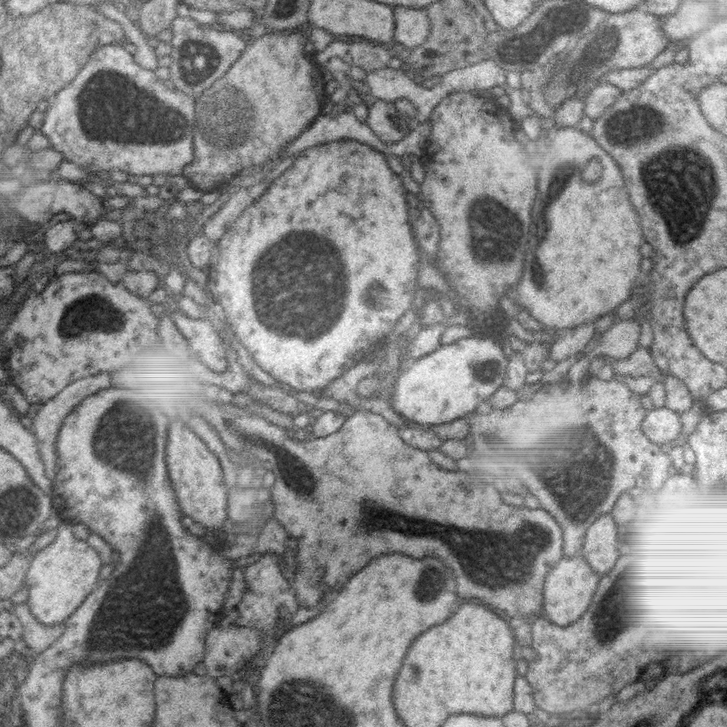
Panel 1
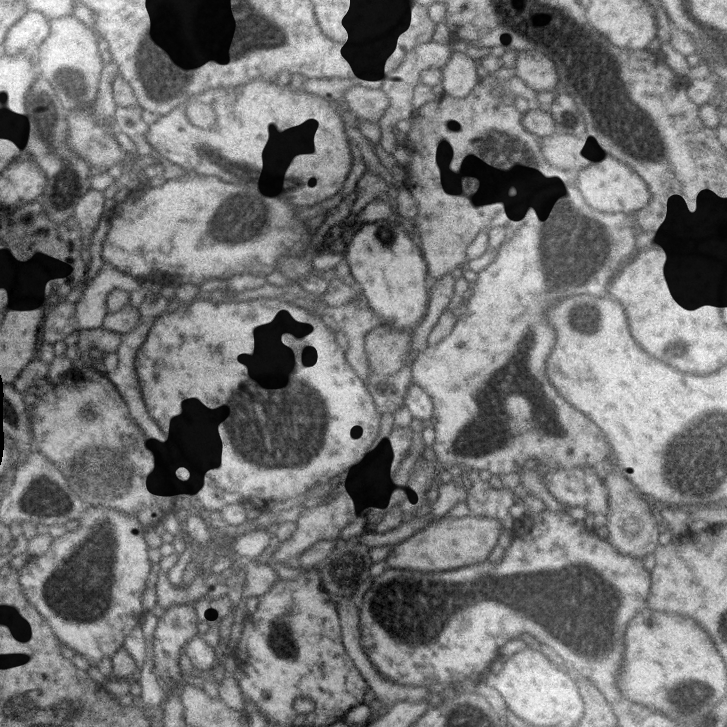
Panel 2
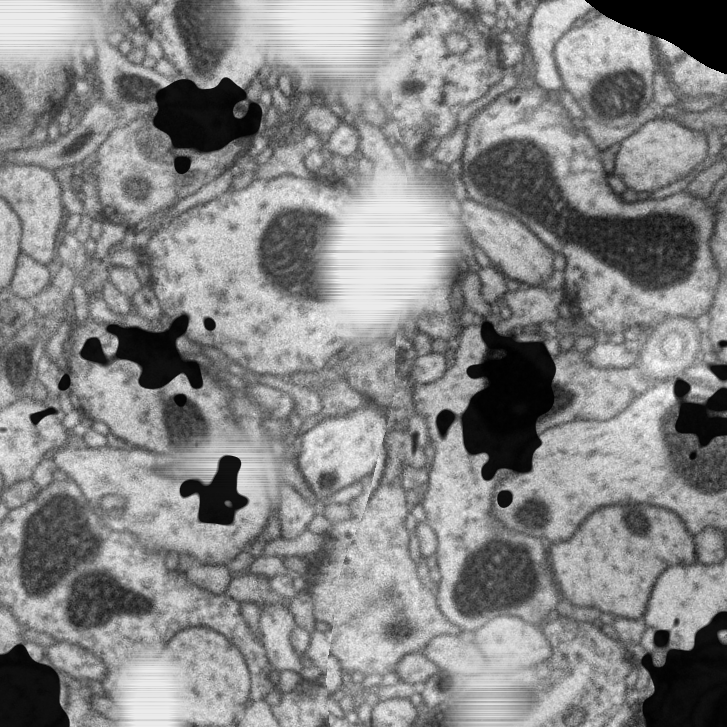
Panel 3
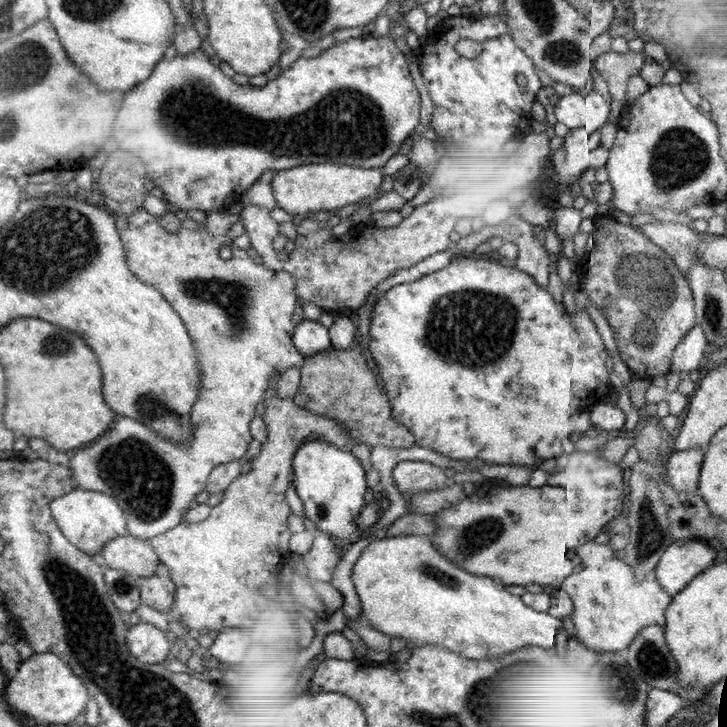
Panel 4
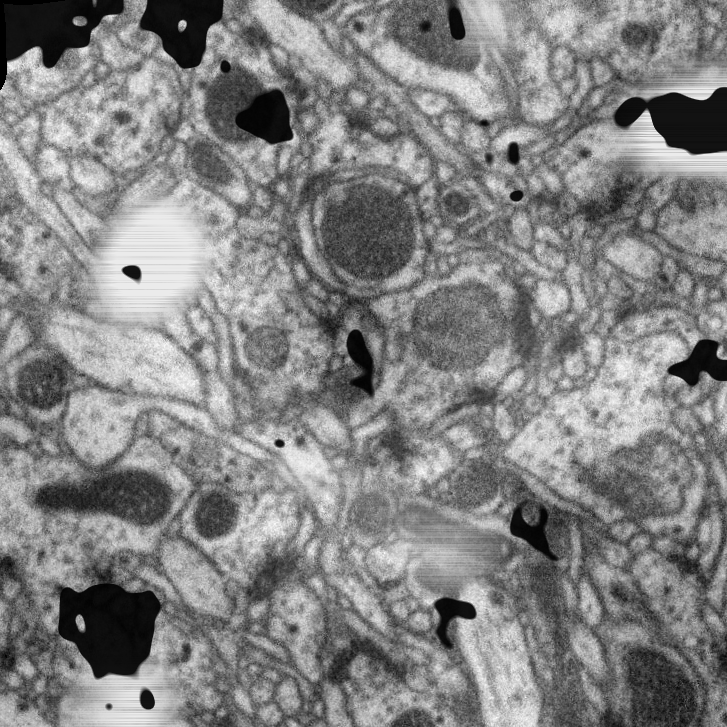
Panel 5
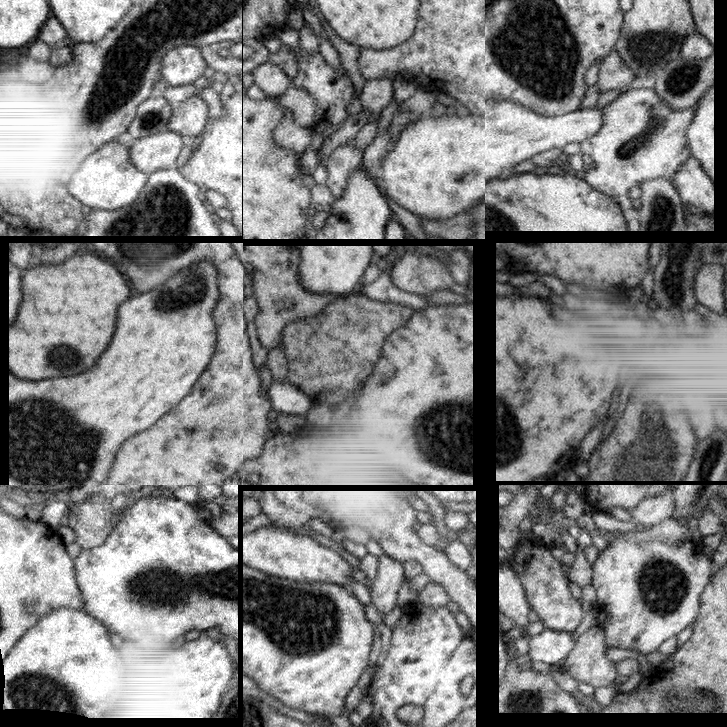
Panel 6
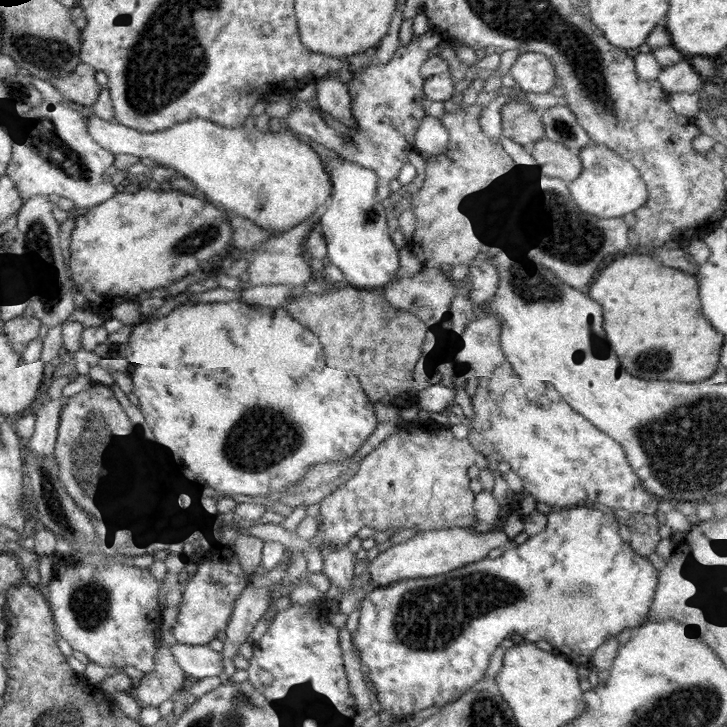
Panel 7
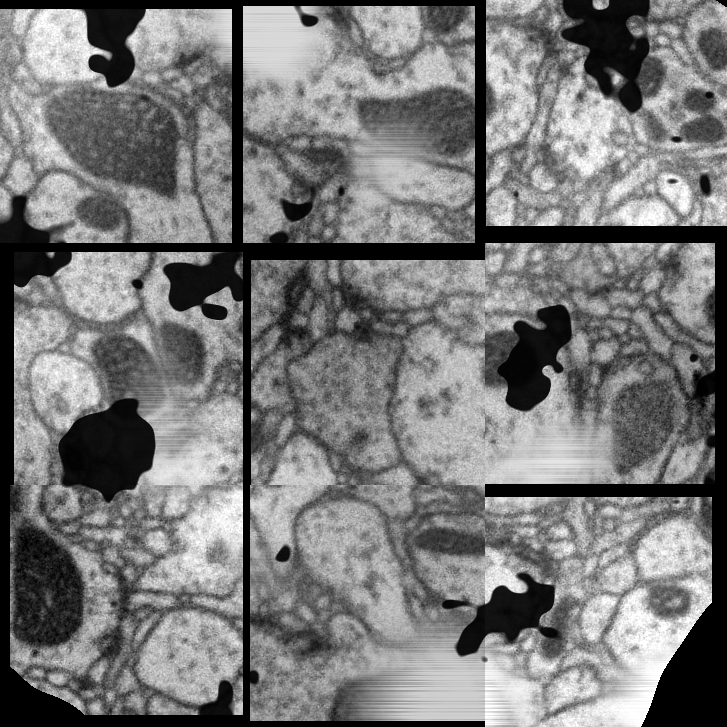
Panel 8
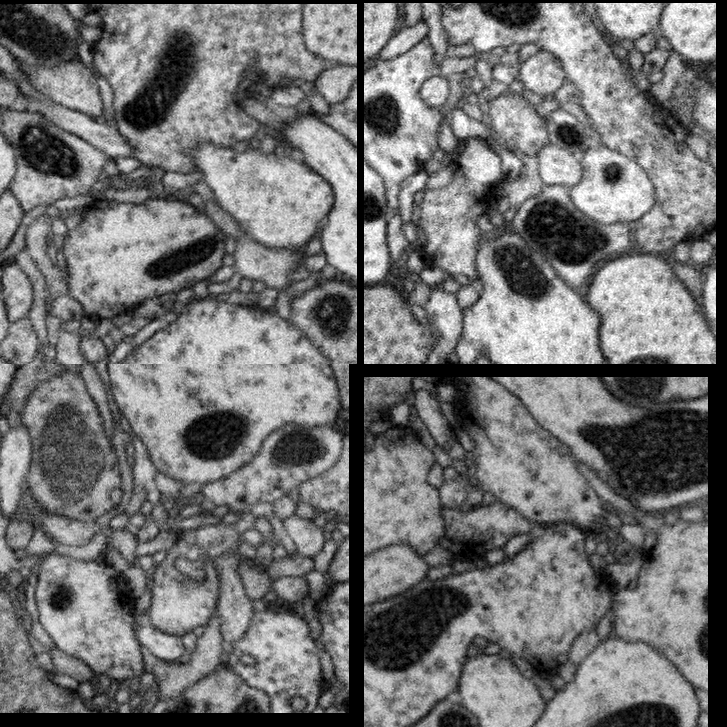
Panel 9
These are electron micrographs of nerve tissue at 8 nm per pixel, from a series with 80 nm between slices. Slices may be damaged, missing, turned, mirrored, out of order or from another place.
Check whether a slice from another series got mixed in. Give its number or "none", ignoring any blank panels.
5

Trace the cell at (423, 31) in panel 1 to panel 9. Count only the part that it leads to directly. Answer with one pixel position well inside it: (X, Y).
(17, 289)

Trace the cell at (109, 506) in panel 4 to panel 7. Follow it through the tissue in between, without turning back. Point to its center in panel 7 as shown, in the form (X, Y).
(610, 186)

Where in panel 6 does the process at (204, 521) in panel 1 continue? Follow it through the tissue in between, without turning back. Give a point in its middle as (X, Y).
(283, 554)

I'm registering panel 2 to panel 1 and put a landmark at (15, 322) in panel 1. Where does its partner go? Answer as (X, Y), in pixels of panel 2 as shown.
(282, 705)

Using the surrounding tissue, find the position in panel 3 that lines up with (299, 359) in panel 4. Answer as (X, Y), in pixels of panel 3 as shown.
(426, 395)

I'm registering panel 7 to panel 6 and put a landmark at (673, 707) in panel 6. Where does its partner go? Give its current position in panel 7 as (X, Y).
(80, 721)

